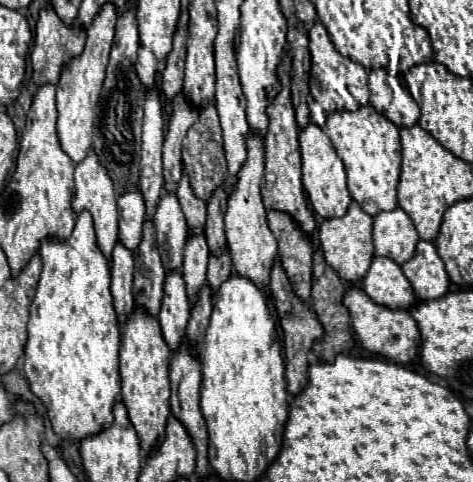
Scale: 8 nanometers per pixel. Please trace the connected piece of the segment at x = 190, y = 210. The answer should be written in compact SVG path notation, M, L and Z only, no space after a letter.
M182 170L182 180L178 182L176 196L178 196L182 212L184 212L186 220L188 220L188 228L204 228L204 222L206 222L206 202L200 200L194 194L194 190L190 186L190 178L186 176L186 170Z

